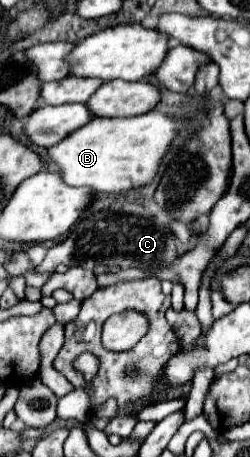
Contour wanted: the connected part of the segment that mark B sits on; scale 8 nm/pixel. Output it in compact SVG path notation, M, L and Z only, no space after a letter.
M158 110L134 118L92 118L48 148L48 158L68 186L86 186L92 192L124 192L154 180L176 132L178 122Z

